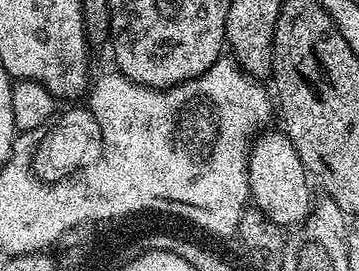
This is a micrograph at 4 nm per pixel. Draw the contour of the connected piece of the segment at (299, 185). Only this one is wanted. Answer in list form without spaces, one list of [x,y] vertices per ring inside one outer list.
[[[263,131],[250,142],[247,154],[247,182],[251,188],[250,200],[273,223],[281,227],[298,227],[311,213],[313,196],[309,170],[301,163],[293,143],[286,133]]]

